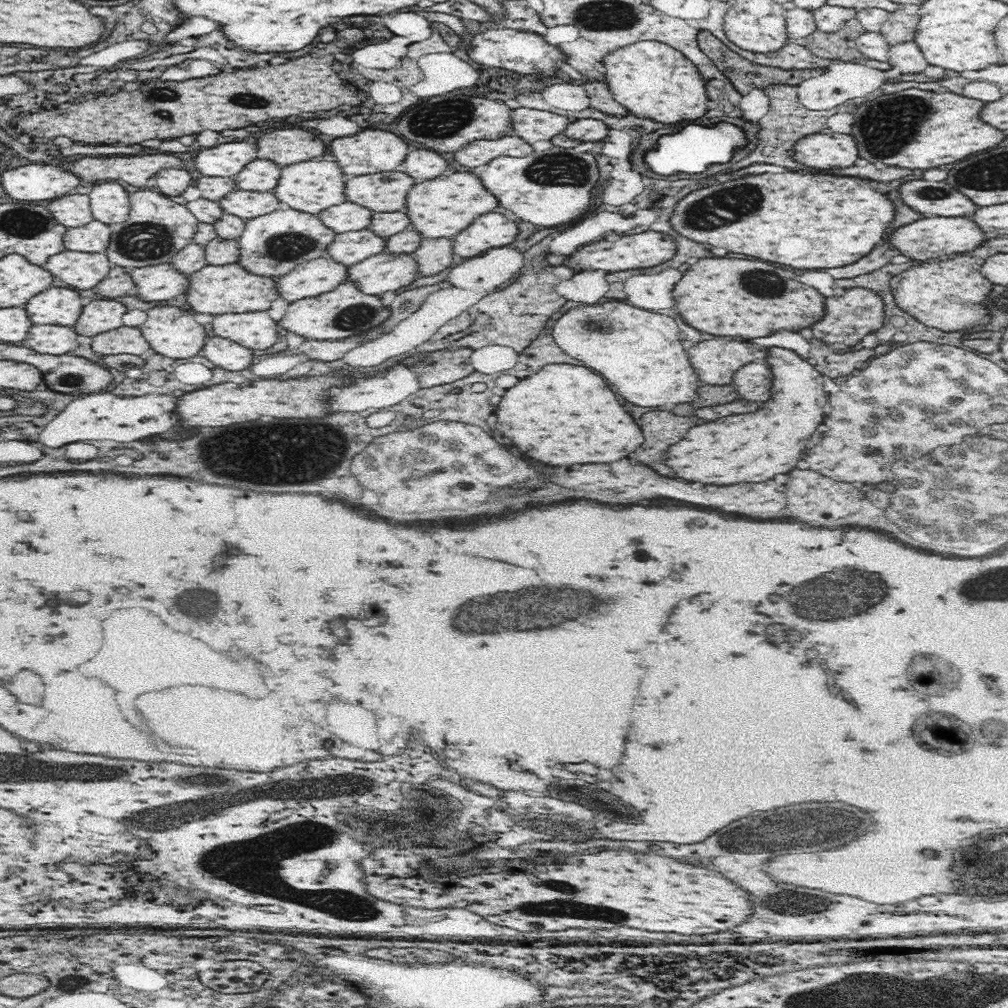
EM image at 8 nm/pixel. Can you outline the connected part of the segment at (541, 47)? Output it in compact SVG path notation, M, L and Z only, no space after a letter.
M494 26L485 32L474 34L470 40L470 58L474 62L480 62L484 66L494 68L506 68L512 71L524 73L553 74L554 63L562 60L562 53L559 47L550 45L542 39L537 32L524 32L514 28Z

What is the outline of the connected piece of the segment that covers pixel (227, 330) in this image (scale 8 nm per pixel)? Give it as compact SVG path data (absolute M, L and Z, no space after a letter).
M268 311L222 312L214 315L214 332L236 340L252 349L268 349L278 341L281 323L272 319Z

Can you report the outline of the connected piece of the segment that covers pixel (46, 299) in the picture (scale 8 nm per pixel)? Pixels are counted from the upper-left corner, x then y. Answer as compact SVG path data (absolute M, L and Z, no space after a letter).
M50 287L26 304L30 319L36 324L75 326L82 316L84 298L73 287Z

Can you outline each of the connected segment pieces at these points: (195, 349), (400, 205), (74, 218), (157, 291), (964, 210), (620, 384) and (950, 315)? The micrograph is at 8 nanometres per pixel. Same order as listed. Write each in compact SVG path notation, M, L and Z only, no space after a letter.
M154 306L147 310L148 320L141 325L145 339L150 342L151 348L170 358L184 359L198 355L205 348L208 336L202 324L196 322L195 312L178 306Z
M401 169L353 175L347 180L347 200L363 204L376 212L407 212L407 198L418 182Z
M71 194L52 199L50 212L69 228L79 227L94 220L88 194Z
M173 261L130 271L137 284L136 294L146 300L170 300L186 294L191 285L191 274L178 270Z
M944 181L904 182L898 188L898 196L908 208L922 216L966 216L978 208Z
M604 302L600 306L576 307L566 312L553 326L554 338L566 354L584 362L586 368L600 372L628 402L638 406L662 406L662 404L684 404L696 400L698 374L690 366L688 354L680 342L680 330L670 316L646 312L622 302Z
M958 256L942 262L930 262L910 268L902 276L891 278L890 288L897 305L916 318L922 325L946 332L960 332L985 327L992 322L992 314L986 300L992 292L992 284L980 274L982 258Z

